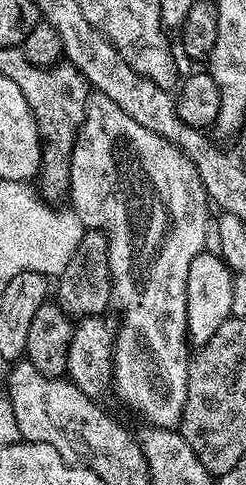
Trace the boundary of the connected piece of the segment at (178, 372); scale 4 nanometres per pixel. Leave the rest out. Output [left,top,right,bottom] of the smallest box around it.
[69,91,209,429]

